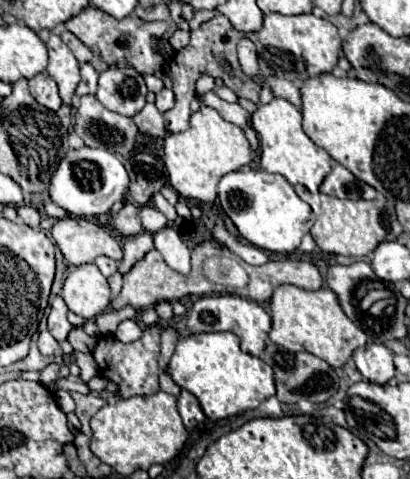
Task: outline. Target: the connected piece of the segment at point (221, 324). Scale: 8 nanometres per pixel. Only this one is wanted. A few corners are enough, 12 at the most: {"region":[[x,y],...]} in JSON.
{"region":[[202,296],[182,332],[228,330],[260,356],[270,316],[256,302]]}

